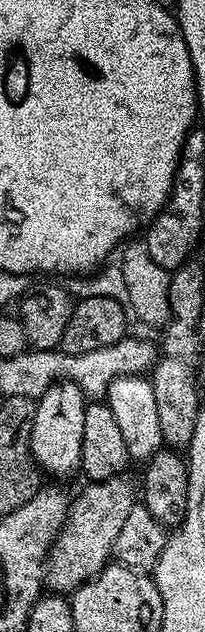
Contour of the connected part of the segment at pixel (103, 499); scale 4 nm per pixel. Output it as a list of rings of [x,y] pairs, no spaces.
[[[117,476],[101,482],[89,481],[88,487],[77,498],[71,499],[66,523],[52,541],[43,565],[43,585],[56,596],[71,595],[79,586],[95,578],[113,557],[112,545],[126,516],[134,505],[132,486],[127,477]]]

